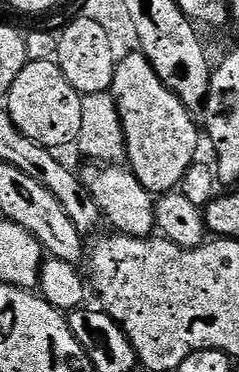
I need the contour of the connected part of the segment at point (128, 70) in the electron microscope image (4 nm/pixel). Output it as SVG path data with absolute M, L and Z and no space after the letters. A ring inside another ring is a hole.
M134 51L122 56L111 90L125 128L127 161L133 173L154 195L172 193L187 171L198 160L197 148L203 145L203 133L193 122L194 114L161 82L144 53Z

